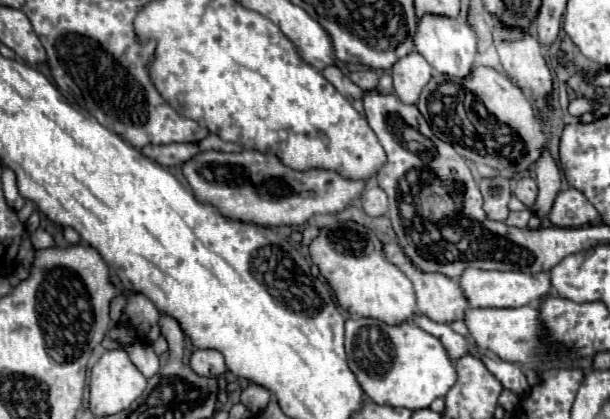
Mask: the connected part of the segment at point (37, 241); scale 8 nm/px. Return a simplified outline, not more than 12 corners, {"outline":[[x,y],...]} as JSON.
{"outline":[[44,229],[30,235],[34,249],[54,247],[52,235]]}

